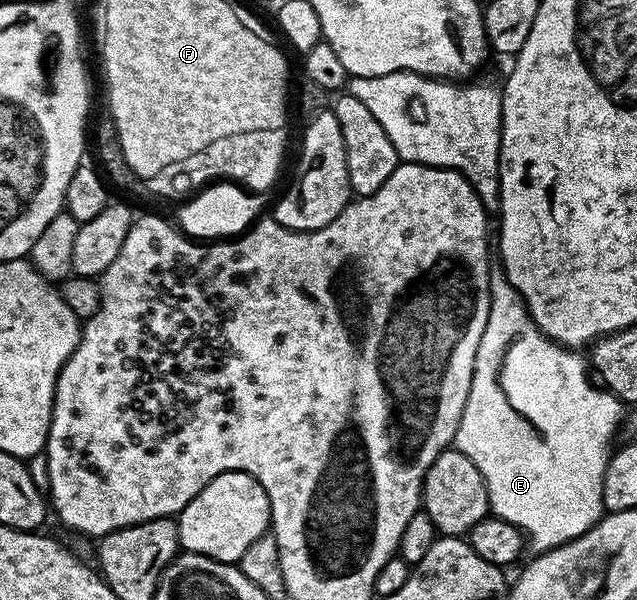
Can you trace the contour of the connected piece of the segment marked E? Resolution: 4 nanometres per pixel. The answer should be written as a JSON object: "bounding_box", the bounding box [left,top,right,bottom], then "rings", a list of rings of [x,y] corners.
{"bounding_box":[453,273,621,553],"rings":[[[499,273],[492,274],[489,321],[485,321],[485,333],[481,333],[481,345],[477,345],[477,357],[473,365],[473,381],[469,389],[469,397],[465,401],[465,409],[461,413],[461,421],[455,434],[453,447],[454,450],[465,453],[465,457],[469,457],[469,461],[473,461],[473,465],[477,465],[481,477],[485,477],[491,511],[498,518],[509,521],[514,527],[518,527],[529,540],[530,546],[532,543],[536,547],[534,550],[539,553],[549,551],[553,547],[559,547],[561,544],[569,542],[570,539],[581,537],[605,514],[603,509],[603,478],[605,477],[607,460],[613,454],[611,438],[614,437],[615,431],[617,435],[621,427],[621,411],[619,413],[621,404],[618,397],[612,395],[610,391],[594,382],[591,384],[587,380],[587,375],[589,376],[589,371],[585,366],[584,356],[582,359],[579,353],[574,350],[564,347],[561,343],[556,343],[554,339],[548,339],[532,319],[526,303],[519,295],[519,290],[511,283],[507,275],[503,273],[500,275]]]}

